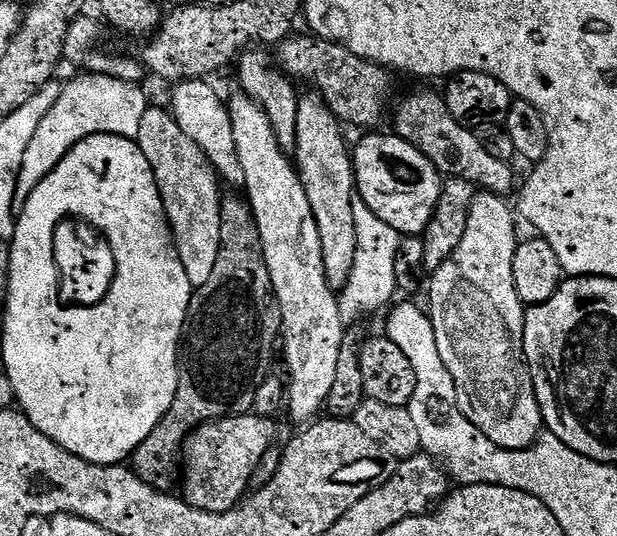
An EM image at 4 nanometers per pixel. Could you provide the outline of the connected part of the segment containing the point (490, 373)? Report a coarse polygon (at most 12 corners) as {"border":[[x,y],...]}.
{"border":[[478,193],[427,306],[458,409],[524,451],[544,418],[518,219]]}

